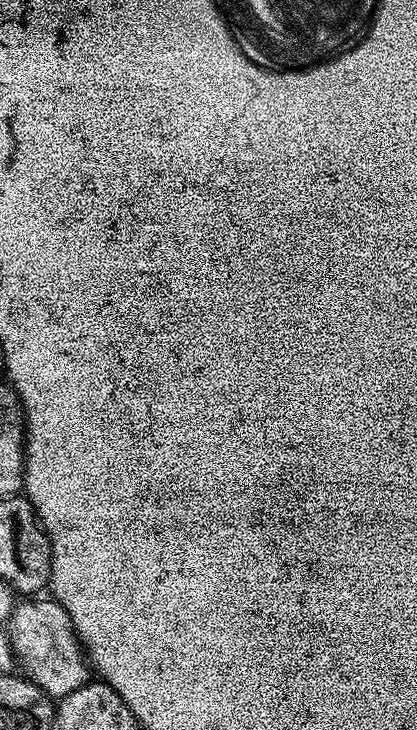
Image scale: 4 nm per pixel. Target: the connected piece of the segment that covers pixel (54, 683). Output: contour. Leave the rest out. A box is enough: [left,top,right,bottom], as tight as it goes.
[6,599,90,698]

